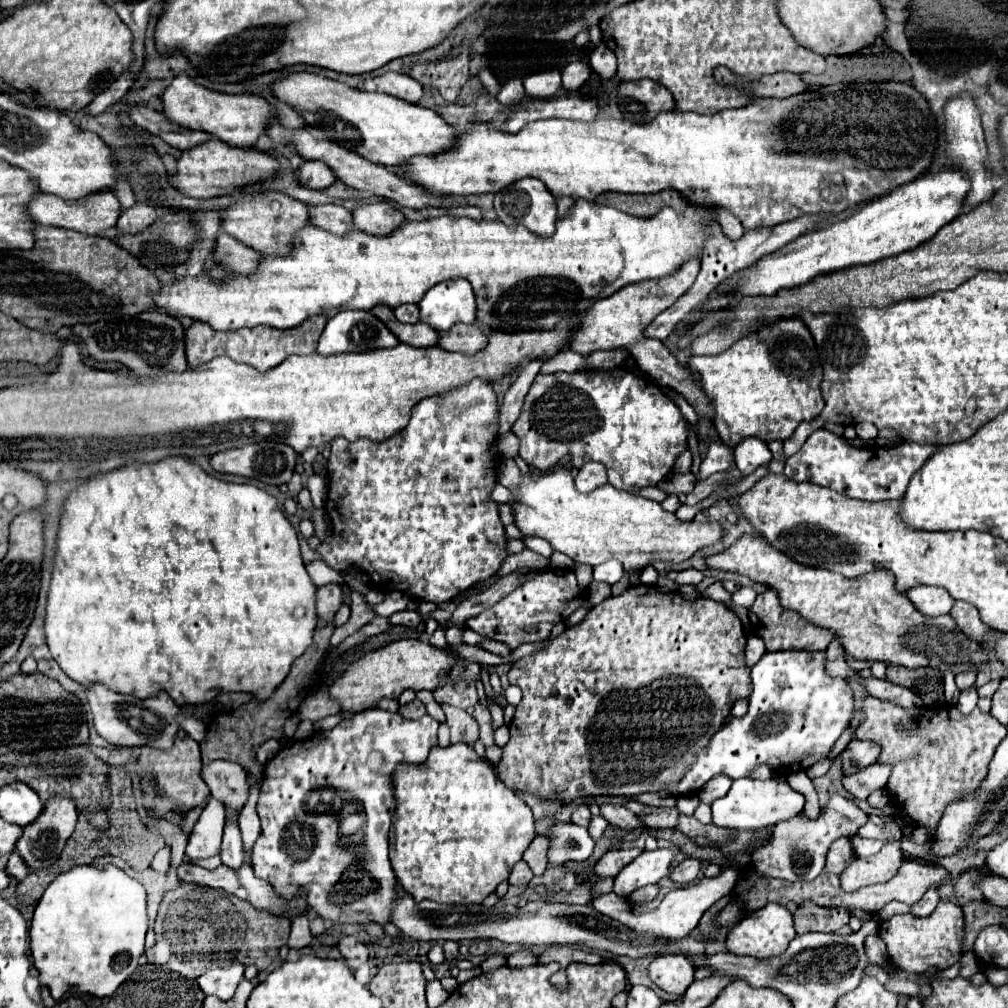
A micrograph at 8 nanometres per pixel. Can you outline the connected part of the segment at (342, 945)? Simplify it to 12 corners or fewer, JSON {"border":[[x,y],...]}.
{"border":[[344,936],[338,950],[352,970],[368,960],[366,944]]}

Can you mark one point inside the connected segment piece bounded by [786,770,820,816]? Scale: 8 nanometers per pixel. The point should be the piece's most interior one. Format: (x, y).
(799, 781)

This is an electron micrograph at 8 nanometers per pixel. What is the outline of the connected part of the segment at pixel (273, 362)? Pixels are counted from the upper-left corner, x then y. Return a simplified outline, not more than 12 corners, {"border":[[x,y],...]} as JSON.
{"border":[[326,320],[292,330],[186,328],[190,366],[228,356],[268,370],[316,352]]}

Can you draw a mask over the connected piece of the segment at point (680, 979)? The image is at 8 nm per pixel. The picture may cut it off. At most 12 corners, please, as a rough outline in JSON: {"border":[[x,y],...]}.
{"border":[[682,954],[654,958],[648,974],[678,996],[694,982],[694,966]]}

